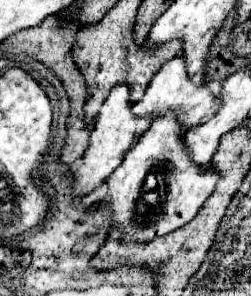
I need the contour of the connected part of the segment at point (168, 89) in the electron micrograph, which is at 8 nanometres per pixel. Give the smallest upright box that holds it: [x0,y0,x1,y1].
[135,57,221,129]

